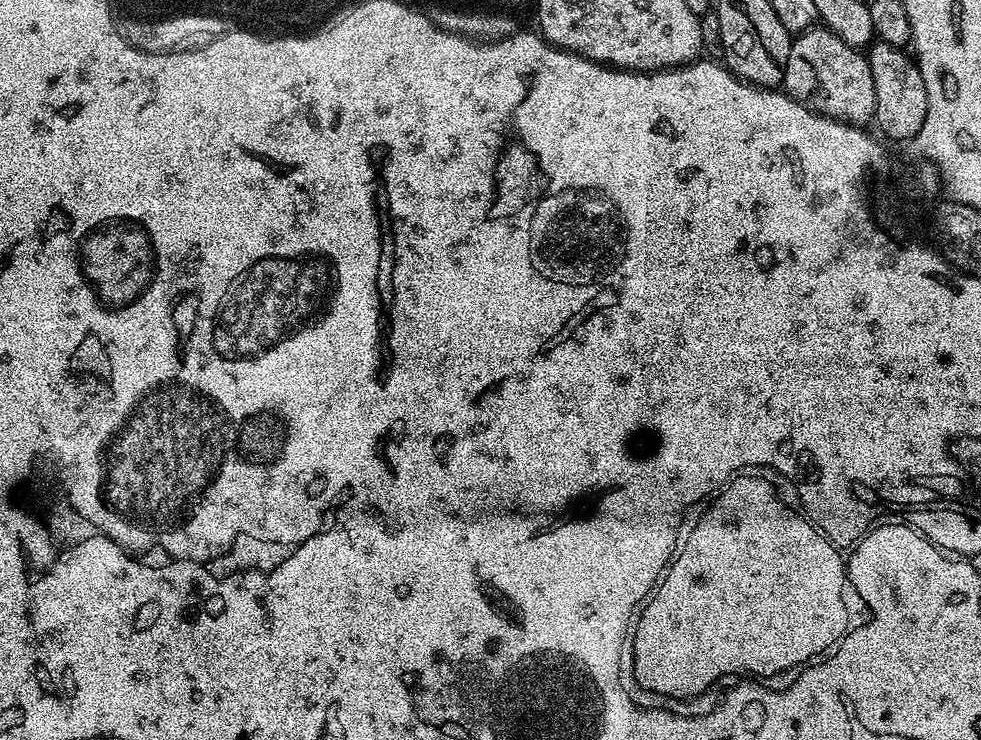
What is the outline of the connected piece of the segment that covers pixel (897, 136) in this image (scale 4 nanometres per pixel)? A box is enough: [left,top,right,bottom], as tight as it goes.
[866,39,928,141]

